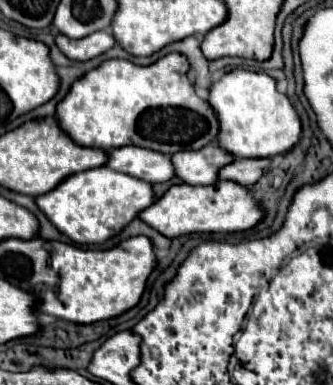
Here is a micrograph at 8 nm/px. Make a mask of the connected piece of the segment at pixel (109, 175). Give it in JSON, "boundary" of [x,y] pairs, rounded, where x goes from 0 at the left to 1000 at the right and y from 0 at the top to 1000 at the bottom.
{"boundary":[[[327,434],[261,439],[189,465],[165,491],[111,512],[111,538],[219,631],[297,636],[351,610],[417,548],[465,522],[453,475],[333,444]]]}

